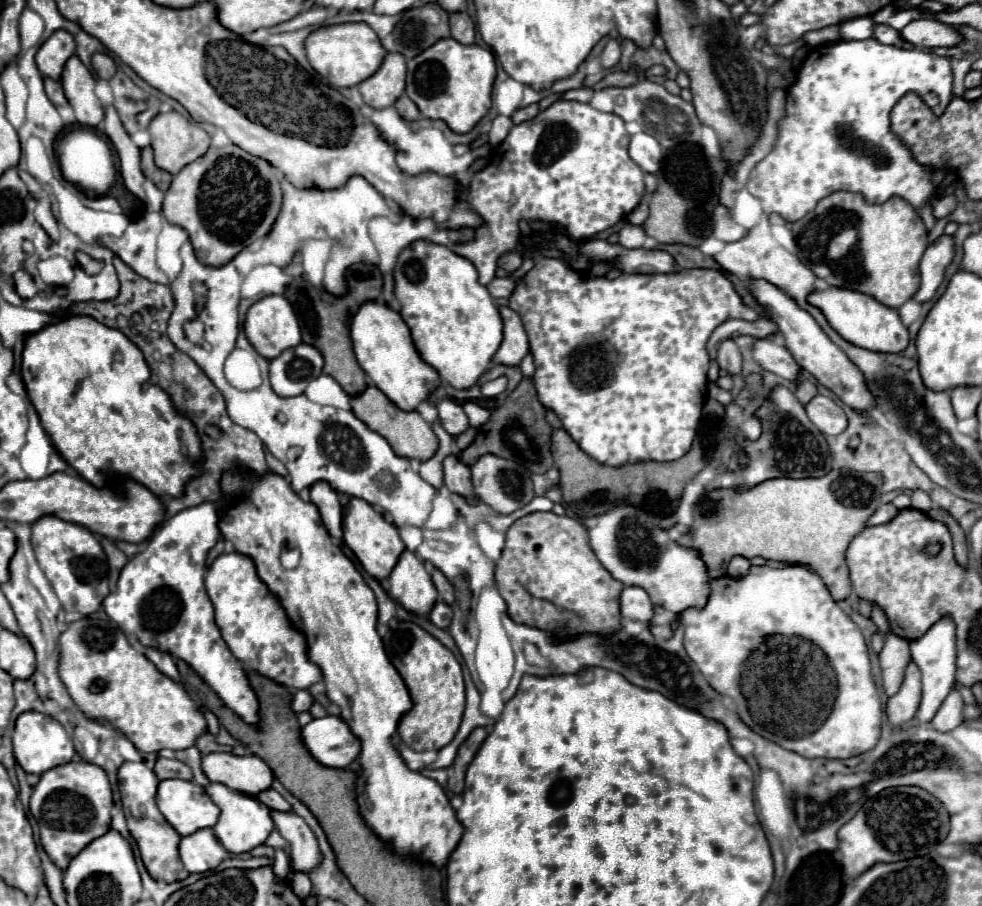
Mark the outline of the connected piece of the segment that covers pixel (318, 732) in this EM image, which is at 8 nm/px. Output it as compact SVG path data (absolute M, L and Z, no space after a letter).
M340 716L314 718L302 728L310 754L324 766L348 768L360 754L360 740Z

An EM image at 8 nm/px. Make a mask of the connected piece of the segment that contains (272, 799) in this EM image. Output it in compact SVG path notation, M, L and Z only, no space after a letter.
M268 788L268 790L262 790L258 792L258 800L264 802L268 808L274 808L274 810L290 810L290 804L274 790L274 788Z

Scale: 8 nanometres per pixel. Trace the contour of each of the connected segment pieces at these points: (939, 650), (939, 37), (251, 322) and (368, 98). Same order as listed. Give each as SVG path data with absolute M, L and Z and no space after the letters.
M948 616L940 618L936 624L932 624L932 628L922 638L910 642L910 652L912 652L914 664L922 672L922 702L920 702L916 718L920 722L930 722L956 682L954 680L954 674L956 674L956 624L954 620Z
M918 18L912 20L906 28L900 30L902 38L910 44L914 44L916 48L936 48L936 46L956 46L962 42L962 34L958 26L950 26L950 24L942 24L938 20L930 20L930 18Z
M266 296L250 306L244 322L244 334L248 342L254 346L254 350L264 356L266 360L274 360L280 356L286 348L300 344L300 326L296 320L296 314L292 312L292 306L284 296Z
M386 54L374 76L358 84L362 100L376 110L392 106L406 86L406 62L402 54Z

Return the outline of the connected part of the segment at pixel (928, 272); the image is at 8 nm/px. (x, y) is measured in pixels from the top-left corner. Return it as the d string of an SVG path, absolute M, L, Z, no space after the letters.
M948 234L940 236L936 242L932 242L926 248L926 252L920 260L922 284L920 284L918 292L914 294L916 302L928 302L934 296L936 288L944 280L946 266L952 262L952 258L954 258L954 238Z

